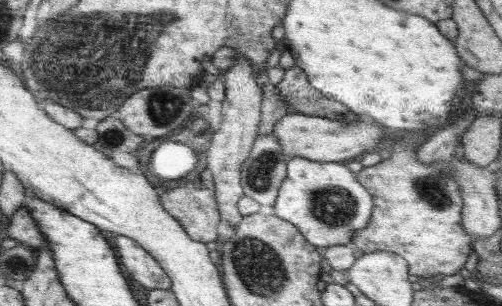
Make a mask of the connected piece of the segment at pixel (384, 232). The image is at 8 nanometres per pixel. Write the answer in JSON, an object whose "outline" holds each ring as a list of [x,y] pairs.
{"outline":[[[427,128],[403,130],[403,135],[397,141],[394,133],[389,143],[391,156],[381,160],[378,165],[354,174],[357,182],[371,194],[375,207],[368,224],[356,231],[349,245],[364,254],[383,251],[396,253],[408,263],[409,275],[431,280],[433,276],[435,279],[445,275],[456,277],[469,259],[474,241],[462,228],[463,201],[453,179],[457,174],[450,161],[426,164],[418,161],[418,149],[427,137]]]}

